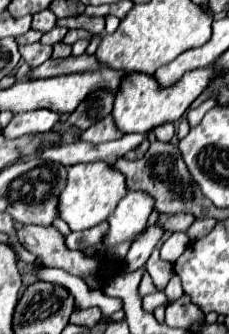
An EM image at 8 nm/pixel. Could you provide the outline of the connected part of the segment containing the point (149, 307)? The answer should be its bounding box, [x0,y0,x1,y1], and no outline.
[144,291,168,313]

